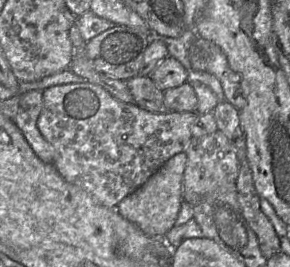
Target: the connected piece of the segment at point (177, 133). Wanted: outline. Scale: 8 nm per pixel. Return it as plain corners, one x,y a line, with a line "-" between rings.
70,83
43,91
42,111
38,128
52,146
54,165
69,183
88,192
97,202
116,208
119,202
141,187
174,155
184,152
191,137
197,113
154,113
136,104
113,97
101,86
89,83

